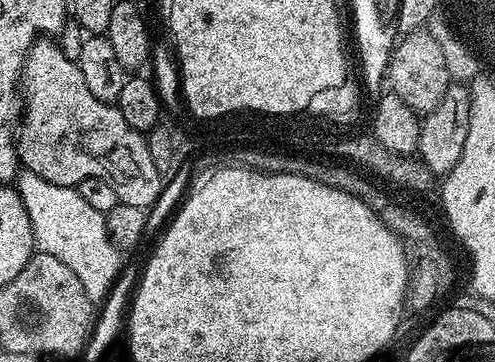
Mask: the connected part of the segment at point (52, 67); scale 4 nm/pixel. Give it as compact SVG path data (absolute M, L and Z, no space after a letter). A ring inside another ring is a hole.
M53 39L35 40L22 63L24 111L16 128L21 167L48 182L56 182L56 186L69 188L84 182L84 178L104 178L116 190L118 203L150 210L162 192L164 178L152 163L152 154L148 154L146 136L124 122L118 107L94 97L77 63L50 40Z

